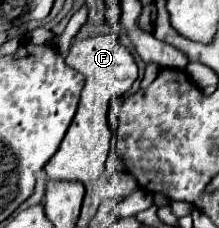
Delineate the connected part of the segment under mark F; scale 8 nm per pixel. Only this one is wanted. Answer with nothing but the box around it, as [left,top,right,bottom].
[44,32,138,182]

